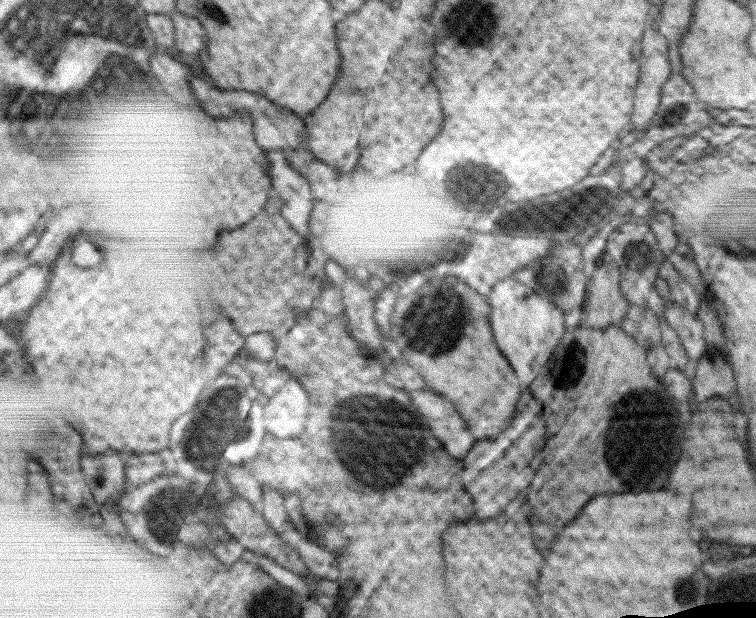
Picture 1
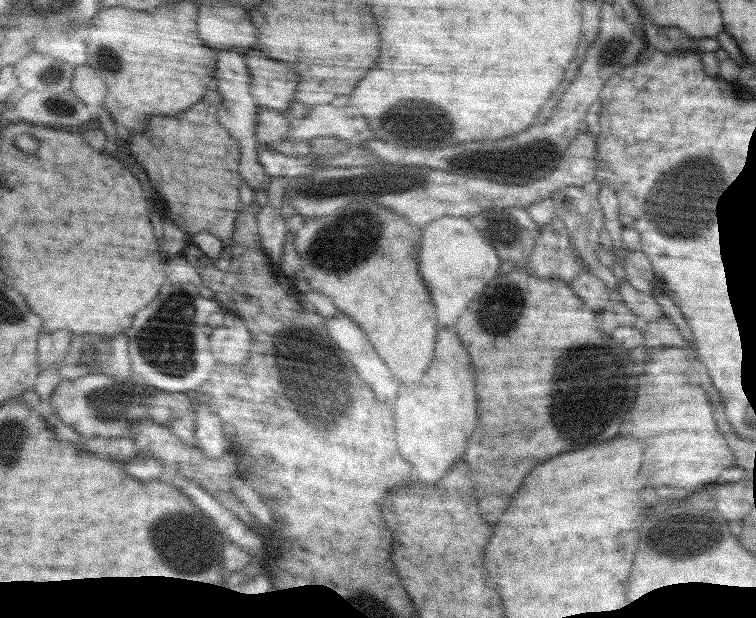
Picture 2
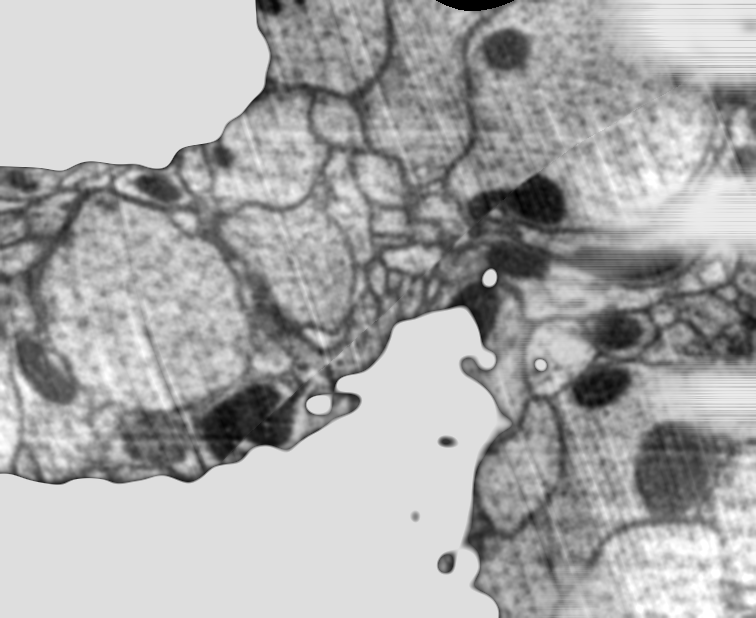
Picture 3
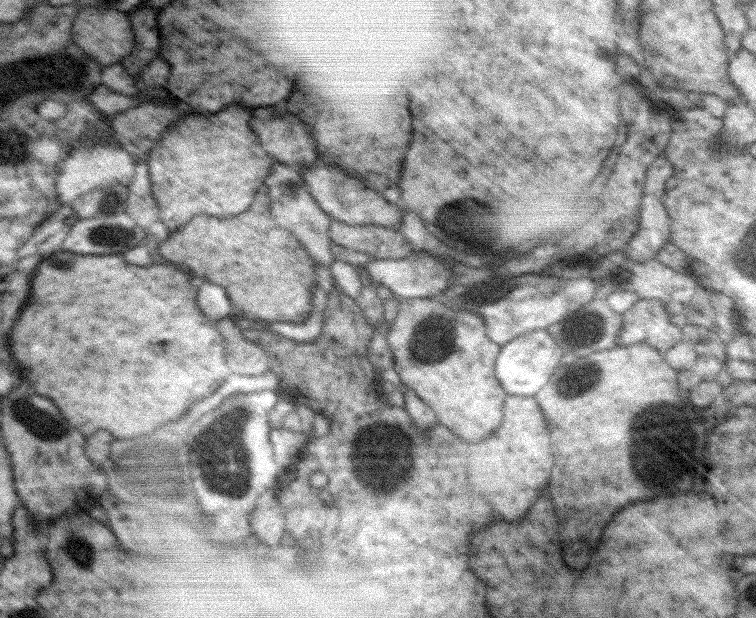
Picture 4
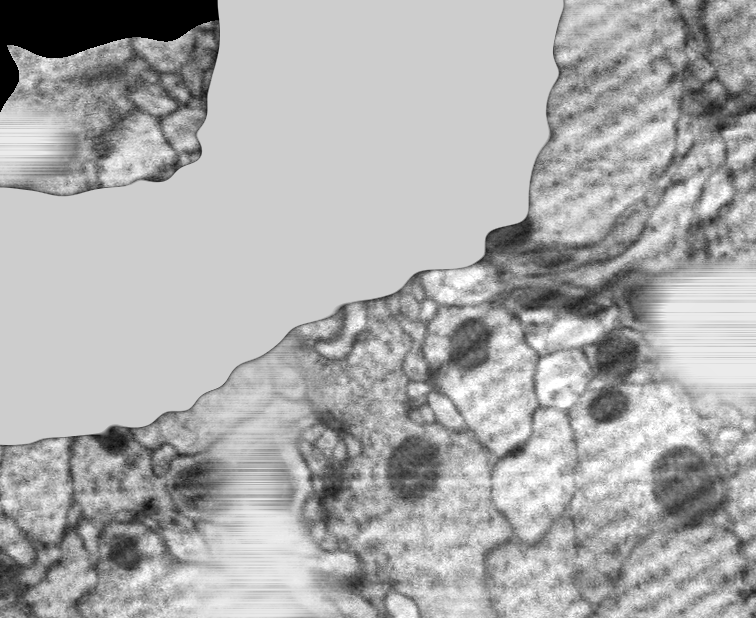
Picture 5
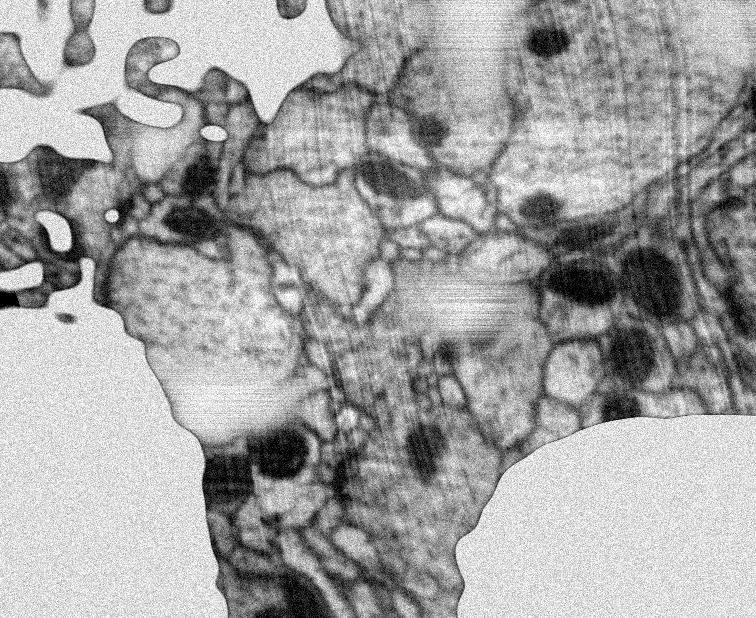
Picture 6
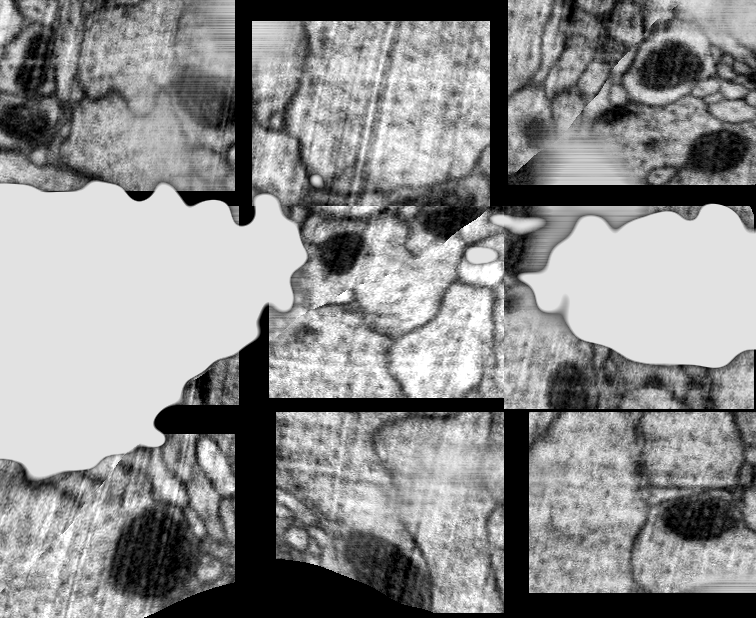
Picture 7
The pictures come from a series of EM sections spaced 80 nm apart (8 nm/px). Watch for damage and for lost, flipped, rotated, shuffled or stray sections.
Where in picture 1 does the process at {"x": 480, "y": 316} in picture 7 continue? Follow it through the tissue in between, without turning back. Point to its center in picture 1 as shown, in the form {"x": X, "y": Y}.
{"x": 502, "y": 469}

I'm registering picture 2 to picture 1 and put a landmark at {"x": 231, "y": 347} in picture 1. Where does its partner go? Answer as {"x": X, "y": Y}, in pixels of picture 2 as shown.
{"x": 183, "y": 250}

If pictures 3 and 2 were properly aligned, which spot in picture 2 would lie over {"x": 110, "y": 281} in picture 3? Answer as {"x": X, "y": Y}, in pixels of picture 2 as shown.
{"x": 51, "y": 215}

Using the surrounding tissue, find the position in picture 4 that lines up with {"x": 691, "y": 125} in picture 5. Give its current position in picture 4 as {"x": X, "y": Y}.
{"x": 628, "y": 106}

